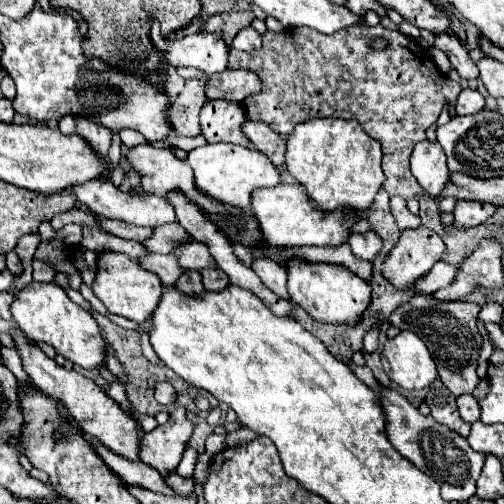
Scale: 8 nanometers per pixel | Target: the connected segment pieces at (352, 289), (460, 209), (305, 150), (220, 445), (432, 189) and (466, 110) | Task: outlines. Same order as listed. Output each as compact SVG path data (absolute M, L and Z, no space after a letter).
M299 258L287 262L287 288L291 302L299 304L311 318L327 324L355 322L359 314L369 306L369 298L371 298L369 282L357 278L351 270L339 264L305 262Z
M459 200L455 210L453 210L453 226L455 228L473 228L477 224L483 224L487 218L491 218L495 214L495 206L493 204L485 204L485 202L465 202Z
M313 118L285 138L287 140L287 170L307 190L307 196L325 212L343 206L363 216L371 204L385 174L381 170L381 146L357 122L343 118Z
M211 434L205 441L205 452L214 456L224 448L225 436Z
M423 140L415 144L411 154L411 172L429 196L439 196L449 180L445 152L437 142Z
M467 88L467 90L463 90L463 92L457 96L457 100L455 100L455 114L457 114L457 116L475 114L475 112L483 110L483 104L485 104L483 96L481 96L477 90Z

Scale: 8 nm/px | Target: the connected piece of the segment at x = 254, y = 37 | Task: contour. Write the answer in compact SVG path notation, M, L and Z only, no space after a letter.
M243 28L231 42L235 50L257 50L261 48L261 34L255 28Z

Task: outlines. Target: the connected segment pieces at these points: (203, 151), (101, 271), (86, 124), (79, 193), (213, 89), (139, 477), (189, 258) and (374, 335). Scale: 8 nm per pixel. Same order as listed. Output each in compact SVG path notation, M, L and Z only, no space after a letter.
M205 144L187 154L185 160L193 168L195 188L203 196L213 196L221 204L231 204L233 208L247 208L251 192L261 186L277 186L277 168L259 152L235 144Z
M111 252L111 254L105 254L99 260L97 276L95 276L95 282L93 282L93 292L105 304L105 308L111 314L117 314L117 316L123 316L127 320L141 324L141 322L151 320L155 306L161 300L163 284L161 284L159 276L155 272L145 270L143 266L139 266L139 262L127 258L125 254Z
M77 118L77 132L81 132L81 136L85 136L85 140L89 140L89 144L93 144L93 152L101 152L101 156L107 156L107 150L111 146L111 132L99 124L93 124L87 118Z
M89 180L89 184L79 184L77 188L73 188L73 194L83 206L87 206L91 212L95 212L101 218L115 218L115 220L125 220L137 226L151 226L151 228L157 228L165 222L175 222L175 212L165 198L153 194L129 196L127 192L121 192L117 186L113 186L111 180L93 180L93 182Z
M225 70L221 74L209 76L205 84L207 100L235 100L241 102L245 96L259 92L261 80L247 70Z
M91 442L91 446L101 456L101 460L105 460L105 466L113 468L113 472L117 472L117 476L121 476L127 484L139 484L139 486L145 486L147 490L161 492L161 494L167 496L175 495L175 492L165 484L165 478L159 472L153 472L153 468L149 468L147 464L123 460L115 452L107 450L103 444L97 444L95 446Z
M191 242L181 246L175 256L179 258L181 268L191 268L191 270L201 270L201 268L215 268L215 260L209 256L209 250L205 248L205 244L199 242Z
M373 326L371 330L367 330L365 338L363 338L363 348L367 352L373 352L377 350L377 338L379 338L379 332L381 332L381 326Z

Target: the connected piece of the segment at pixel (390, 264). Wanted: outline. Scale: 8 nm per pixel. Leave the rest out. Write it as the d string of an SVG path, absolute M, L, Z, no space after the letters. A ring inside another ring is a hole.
M425 226L405 230L395 248L385 256L381 274L399 290L411 288L417 278L425 276L441 260L443 252L445 242L433 230Z

